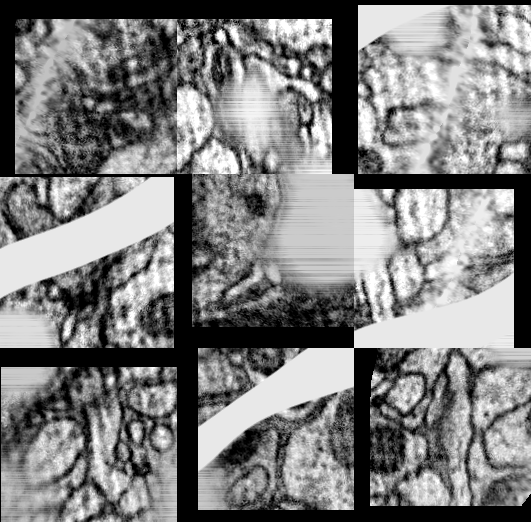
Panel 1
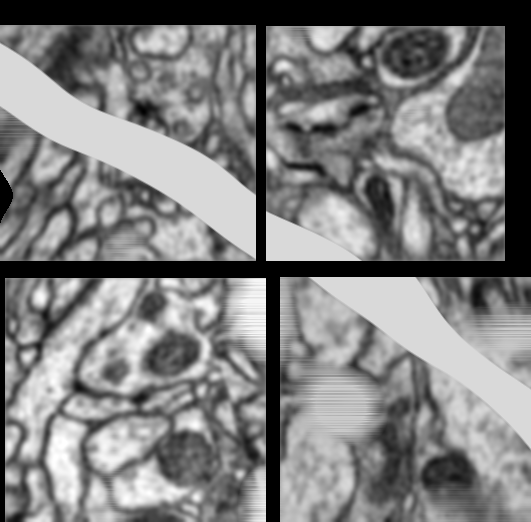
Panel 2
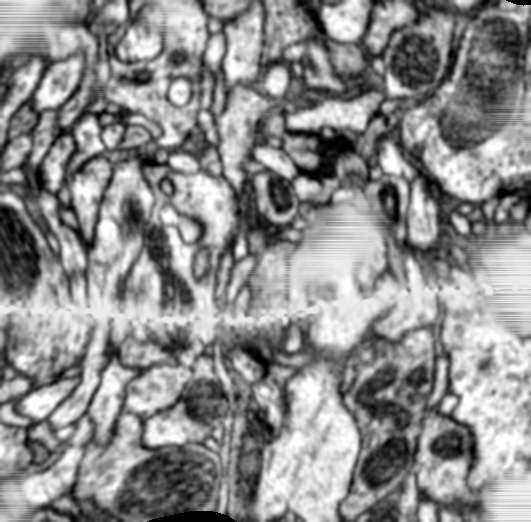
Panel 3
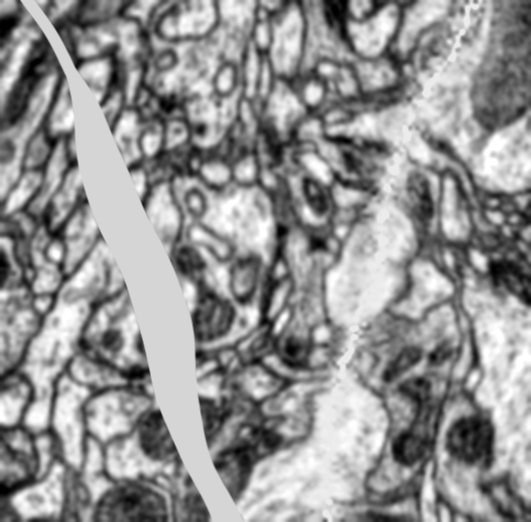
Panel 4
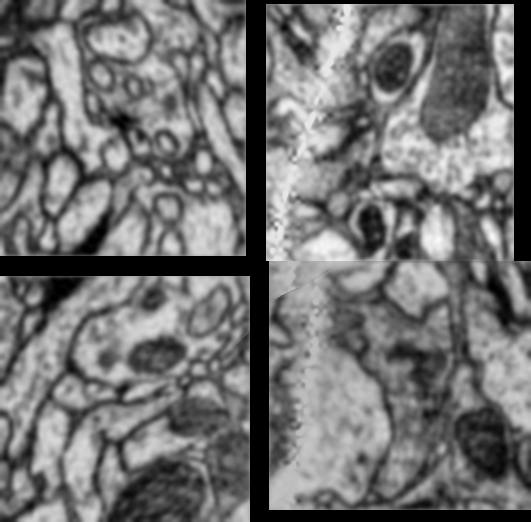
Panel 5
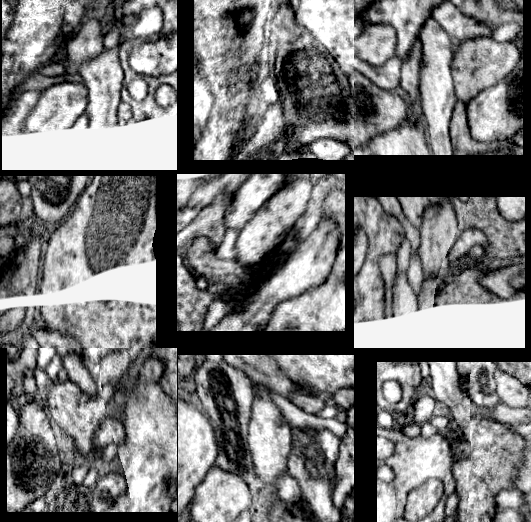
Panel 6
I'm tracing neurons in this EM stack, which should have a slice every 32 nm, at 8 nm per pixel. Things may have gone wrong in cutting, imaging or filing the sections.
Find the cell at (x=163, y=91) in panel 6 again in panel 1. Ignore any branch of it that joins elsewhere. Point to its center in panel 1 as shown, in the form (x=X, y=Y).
(x=162, y=439)

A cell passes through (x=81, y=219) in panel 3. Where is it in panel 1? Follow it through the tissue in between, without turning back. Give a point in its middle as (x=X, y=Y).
(x=69, y=188)

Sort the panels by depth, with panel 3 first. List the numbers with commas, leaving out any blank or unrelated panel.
3, 4, 2, 5, 6, 1

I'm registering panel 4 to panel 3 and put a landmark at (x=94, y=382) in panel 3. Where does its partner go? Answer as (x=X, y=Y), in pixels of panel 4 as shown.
(x=48, y=391)

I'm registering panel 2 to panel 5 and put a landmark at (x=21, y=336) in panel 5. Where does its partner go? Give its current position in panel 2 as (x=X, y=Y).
(x=20, y=370)

